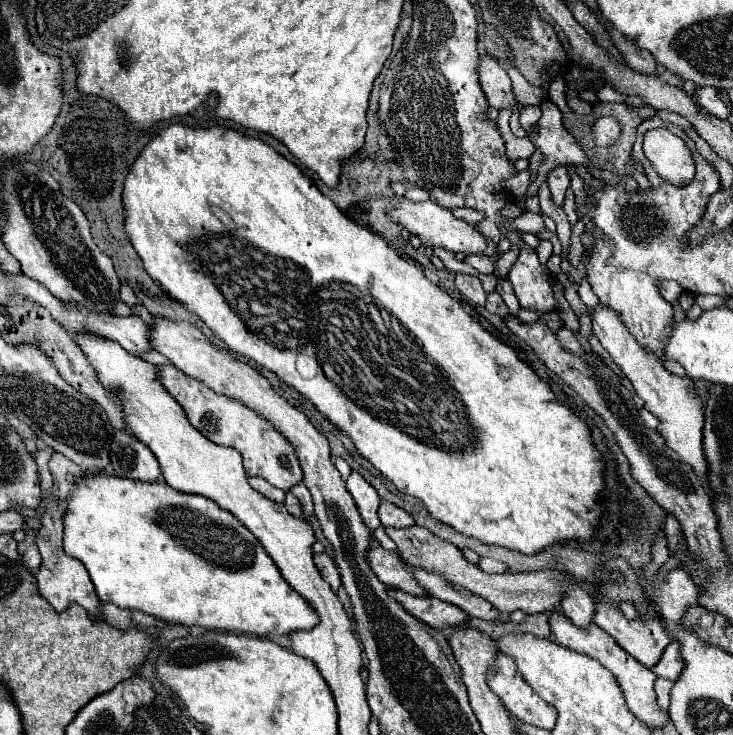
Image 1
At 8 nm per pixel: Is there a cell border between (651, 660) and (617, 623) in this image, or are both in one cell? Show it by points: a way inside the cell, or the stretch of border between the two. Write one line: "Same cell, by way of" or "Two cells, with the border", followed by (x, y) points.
Same cell, by way of (639, 639)

